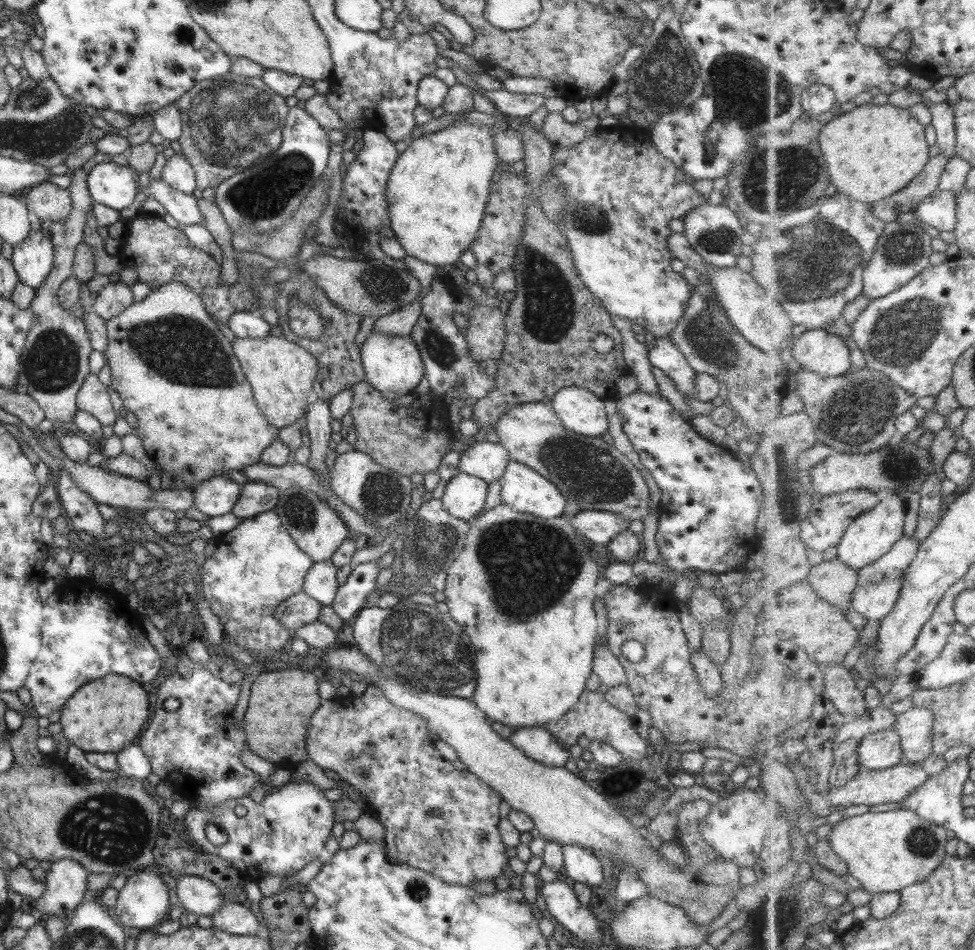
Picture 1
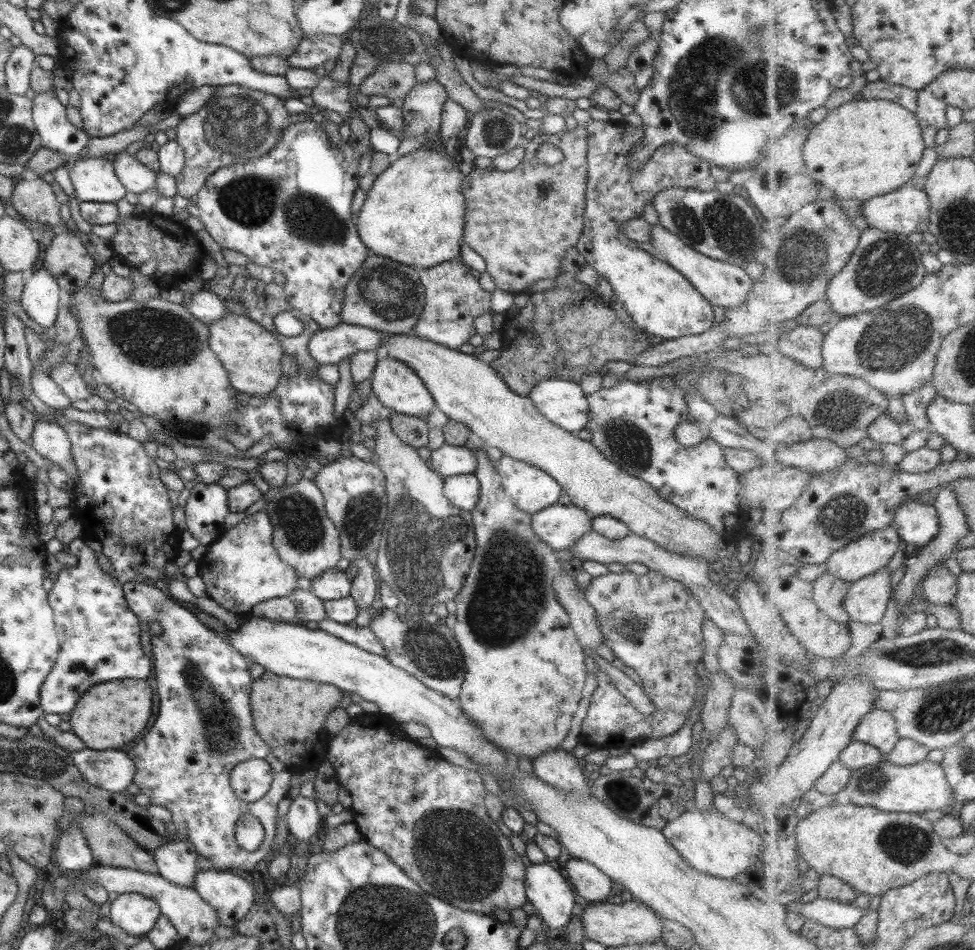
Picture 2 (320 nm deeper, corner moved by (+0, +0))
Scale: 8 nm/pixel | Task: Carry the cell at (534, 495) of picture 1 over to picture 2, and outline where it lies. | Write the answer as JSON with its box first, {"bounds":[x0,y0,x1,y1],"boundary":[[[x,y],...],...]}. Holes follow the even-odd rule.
{"bounds":[496,455,562,515],"boundary":[[[501,455],[496,469],[512,503],[523,512],[532,515],[558,502],[562,493],[559,484],[540,468]]]}

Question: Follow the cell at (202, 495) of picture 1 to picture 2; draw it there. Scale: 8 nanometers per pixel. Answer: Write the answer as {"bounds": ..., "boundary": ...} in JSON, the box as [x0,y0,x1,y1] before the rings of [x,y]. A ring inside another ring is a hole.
{"bounds":[184,482,228,546],"boundary":[[[201,482],[188,490],[189,496],[186,499],[184,508],[185,528],[191,536],[203,546],[210,545],[225,530],[223,518],[228,513],[226,489],[216,483],[203,484]]]}

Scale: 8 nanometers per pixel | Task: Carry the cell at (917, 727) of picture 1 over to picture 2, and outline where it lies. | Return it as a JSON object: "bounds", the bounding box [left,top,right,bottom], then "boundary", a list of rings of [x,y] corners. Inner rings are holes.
{"bounds":[855,709,902,754],"boundary":[[[875,709],[861,719],[855,740],[876,745],[883,754],[890,753],[902,739],[896,717],[882,709]]]}

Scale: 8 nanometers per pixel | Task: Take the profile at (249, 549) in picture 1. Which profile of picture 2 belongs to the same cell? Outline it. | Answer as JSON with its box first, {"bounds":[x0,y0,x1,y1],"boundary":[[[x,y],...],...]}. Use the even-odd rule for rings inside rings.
{"bounds":[198,511,297,612],"boundary":[[[265,511],[248,514],[239,523],[222,532],[199,560],[198,576],[205,584],[207,597],[233,612],[250,612],[251,607],[265,600],[290,597],[296,589],[297,577],[272,547],[272,526]]]}

